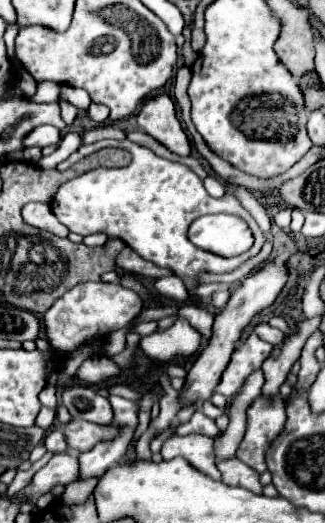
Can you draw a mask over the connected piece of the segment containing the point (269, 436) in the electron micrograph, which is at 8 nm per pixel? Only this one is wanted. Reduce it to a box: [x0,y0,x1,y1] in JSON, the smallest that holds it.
[236,396,286,474]

